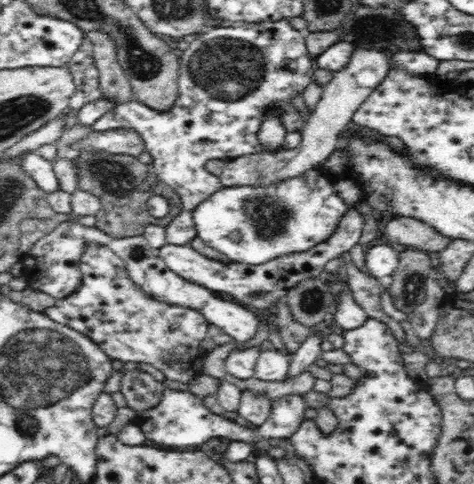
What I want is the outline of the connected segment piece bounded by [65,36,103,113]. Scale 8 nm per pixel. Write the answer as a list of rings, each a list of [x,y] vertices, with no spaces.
[[[87,36],[65,66],[70,69],[76,85],[76,92],[69,100],[69,112],[75,113],[87,103],[103,96],[99,85],[99,72],[93,57],[93,44]]]

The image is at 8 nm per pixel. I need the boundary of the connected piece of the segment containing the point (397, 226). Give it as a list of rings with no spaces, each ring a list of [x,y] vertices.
[[[407,216],[392,218],[386,224],[383,235],[393,243],[427,253],[442,252],[453,241],[448,236],[442,236],[426,223]]]

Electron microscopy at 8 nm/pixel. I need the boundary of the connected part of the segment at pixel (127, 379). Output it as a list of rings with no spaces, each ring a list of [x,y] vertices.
[[[140,368],[127,370],[121,380],[121,390],[127,407],[136,412],[154,408],[162,398],[166,386],[156,381],[150,374]]]

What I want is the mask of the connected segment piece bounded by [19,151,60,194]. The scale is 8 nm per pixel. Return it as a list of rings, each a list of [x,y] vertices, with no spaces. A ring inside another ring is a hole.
[[[38,151],[24,152],[19,157],[19,165],[22,171],[26,172],[28,177],[32,178],[47,194],[60,190],[52,163],[46,158],[42,158]]]

